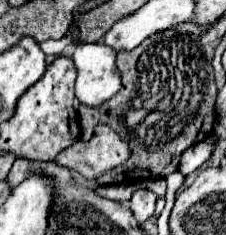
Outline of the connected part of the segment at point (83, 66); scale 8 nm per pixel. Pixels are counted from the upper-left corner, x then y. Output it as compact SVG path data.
M75 26L69 28L69 32L61 40L48 40L40 43L40 47L47 57L60 54L62 47L73 47L73 58L77 66L77 80L75 80L75 98L85 106L101 106L105 100L115 96L121 88L121 72L115 64L117 52L111 46L105 46L103 42L87 42L83 44L79 40L79 30Z

